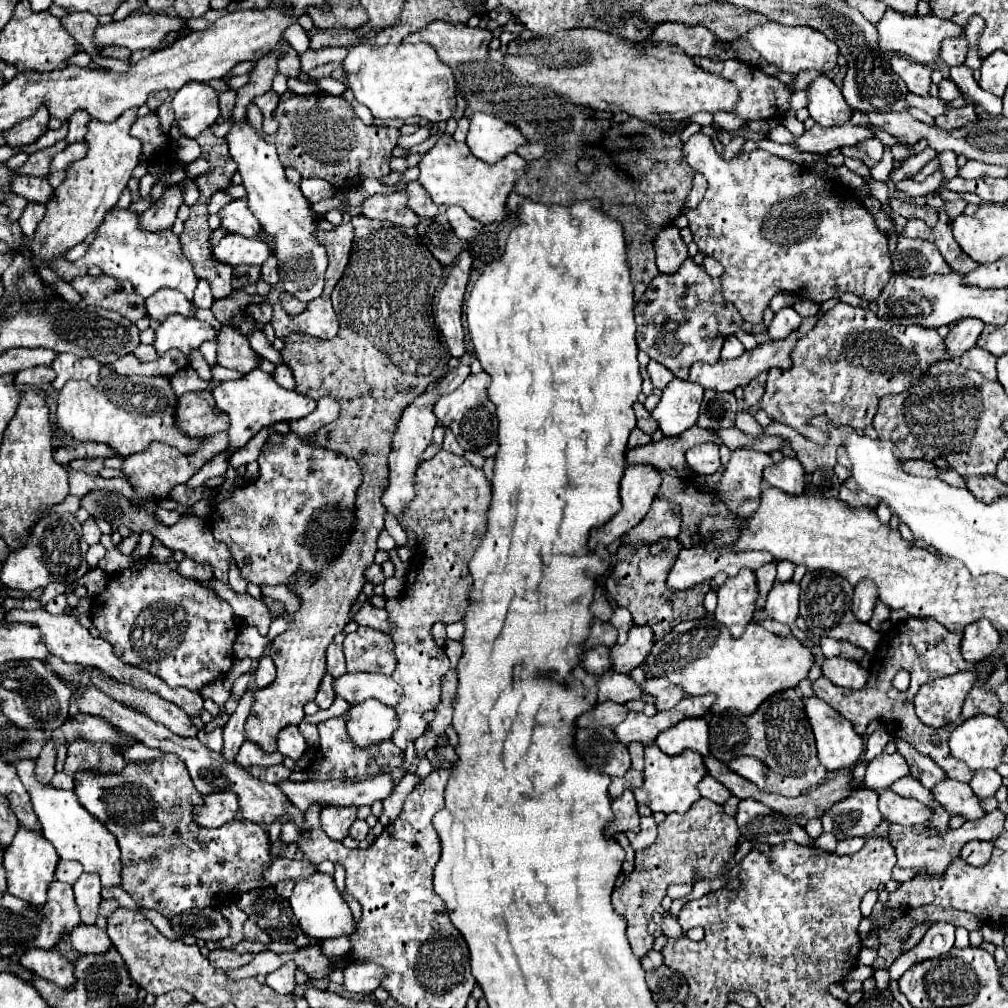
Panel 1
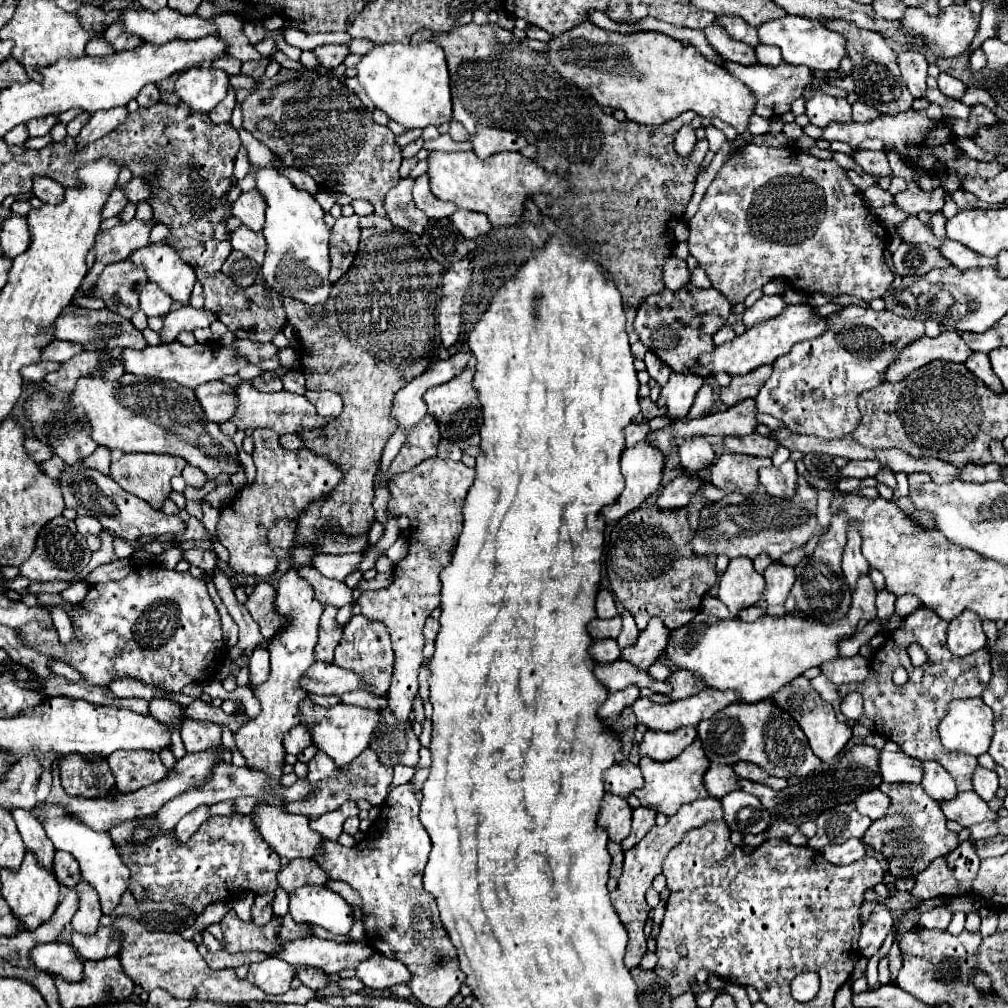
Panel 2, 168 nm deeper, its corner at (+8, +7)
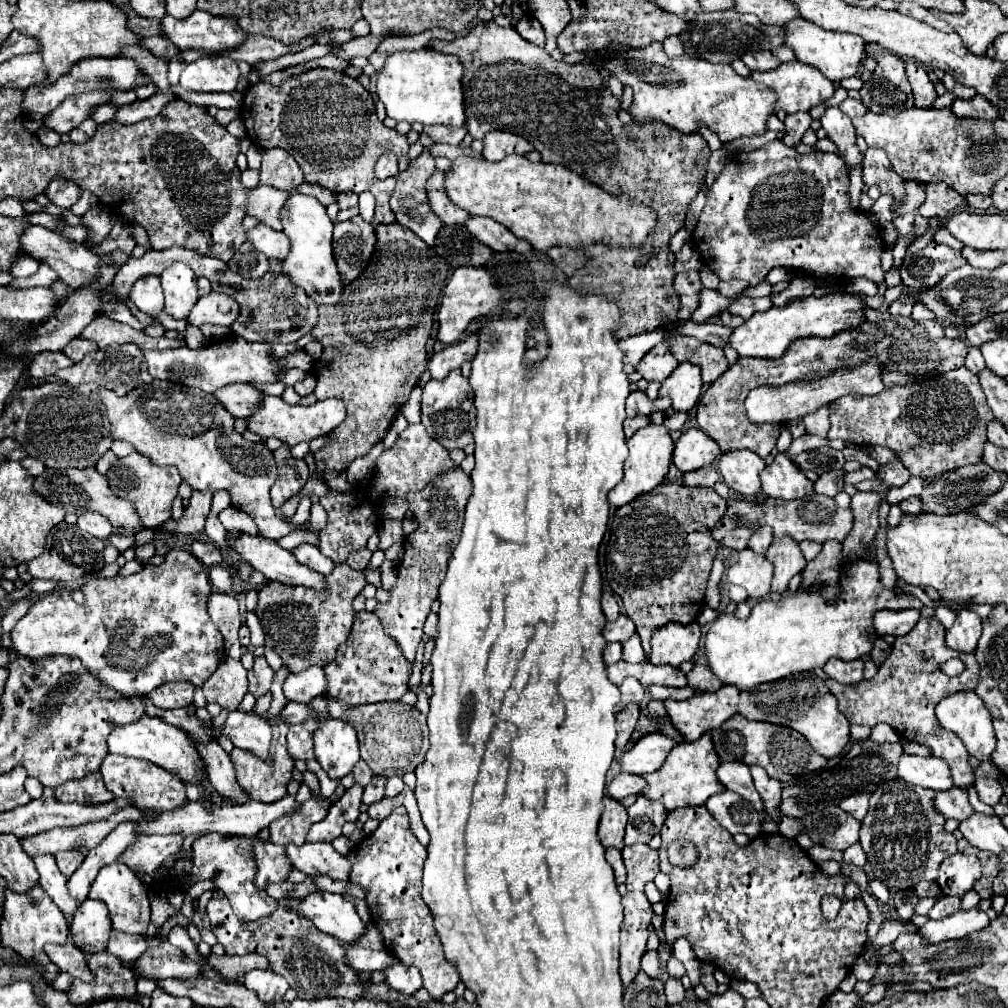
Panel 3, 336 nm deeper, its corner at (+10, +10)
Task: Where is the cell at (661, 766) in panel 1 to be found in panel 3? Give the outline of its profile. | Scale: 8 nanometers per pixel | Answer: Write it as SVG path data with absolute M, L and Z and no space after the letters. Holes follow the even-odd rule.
M702 734L694 742L680 742L678 746L674 746L674 750L670 750L660 770L644 774L648 788L642 790L642 796L646 796L648 800L660 800L668 812L682 806L700 806L710 796L724 790L724 786L716 778L718 764L720 760L718 760L718 754L714 752L714 746L708 734Z

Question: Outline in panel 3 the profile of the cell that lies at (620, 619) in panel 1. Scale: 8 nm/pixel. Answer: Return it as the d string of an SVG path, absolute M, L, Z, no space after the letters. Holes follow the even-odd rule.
M634 634L628 642L624 642L624 644L622 644L622 650L624 650L624 656L622 656L622 658L624 658L626 662L638 664L638 662L646 660L646 654L644 654L644 650L642 650L640 636L638 636L638 634Z

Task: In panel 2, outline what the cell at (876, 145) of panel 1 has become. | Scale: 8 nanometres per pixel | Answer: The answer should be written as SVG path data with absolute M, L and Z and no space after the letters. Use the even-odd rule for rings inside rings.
M856 151L854 153L854 161L862 167L868 175L872 177L890 177L892 169L888 165L886 157L862 157L862 153L874 153L874 151Z

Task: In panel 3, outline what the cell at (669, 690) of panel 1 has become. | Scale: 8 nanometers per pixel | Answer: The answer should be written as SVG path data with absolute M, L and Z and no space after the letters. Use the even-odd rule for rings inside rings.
M694 664L694 668L686 674L688 678L688 686L700 690L700 692L714 692L722 686L722 682L718 684L718 678L714 678L714 674L710 674L710 668L704 664Z

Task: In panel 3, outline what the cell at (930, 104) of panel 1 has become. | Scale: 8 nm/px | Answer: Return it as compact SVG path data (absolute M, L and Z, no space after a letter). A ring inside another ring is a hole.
M974 96L972 100L954 100L952 102L952 112L958 118L986 118L986 120L994 120L998 118L996 108L984 98L984 96Z

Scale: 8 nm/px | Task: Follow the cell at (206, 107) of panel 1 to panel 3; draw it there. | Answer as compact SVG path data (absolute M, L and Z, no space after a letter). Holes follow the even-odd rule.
M208 56L188 64L180 76L180 86L194 92L232 92L240 70L224 56Z

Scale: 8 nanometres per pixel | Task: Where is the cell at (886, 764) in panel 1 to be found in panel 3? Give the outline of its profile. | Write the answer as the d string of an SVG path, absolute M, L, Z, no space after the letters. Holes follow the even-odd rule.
M902 754L898 760L898 776L914 786L932 790L946 790L952 786L946 762L934 756L924 758L916 754Z

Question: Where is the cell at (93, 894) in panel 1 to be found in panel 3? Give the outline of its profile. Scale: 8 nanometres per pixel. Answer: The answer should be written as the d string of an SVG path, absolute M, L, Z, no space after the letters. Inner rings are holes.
M86 900L78 906L72 924L70 934L74 944L86 952L96 954L106 948L106 938L110 934L110 916L106 914L106 906L102 906L100 900Z

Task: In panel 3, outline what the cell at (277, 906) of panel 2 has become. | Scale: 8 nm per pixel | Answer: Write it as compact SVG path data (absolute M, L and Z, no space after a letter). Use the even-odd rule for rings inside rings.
M208 834L194 840L194 878L198 880L212 880L218 890L222 890L232 910L238 918L252 922L264 916L270 916L278 907L277 900L268 896L264 889L254 886L256 875L256 862L252 852L252 839L245 836L220 836ZM212 870L212 872L210 872Z

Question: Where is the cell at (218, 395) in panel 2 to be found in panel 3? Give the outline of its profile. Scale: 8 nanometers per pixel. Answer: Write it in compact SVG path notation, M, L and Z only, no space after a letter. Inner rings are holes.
M230 384L218 388L214 396L234 418L248 418L254 412L254 406L258 406L262 392L258 392L252 384Z

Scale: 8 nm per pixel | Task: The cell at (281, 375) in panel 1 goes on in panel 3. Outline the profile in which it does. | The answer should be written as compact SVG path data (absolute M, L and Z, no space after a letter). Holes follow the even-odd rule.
M306 374L304 380L300 380L300 382L294 384L294 390L296 390L296 394L300 394L300 396L310 394L310 392L314 390L314 376L312 376L312 374Z

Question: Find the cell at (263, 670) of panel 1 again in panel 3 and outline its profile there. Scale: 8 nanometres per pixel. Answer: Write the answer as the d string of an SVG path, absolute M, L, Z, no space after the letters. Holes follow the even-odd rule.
M260 656L254 660L254 668L248 672L248 692L254 696L254 698L260 698L264 696L268 690L270 690L270 684L272 684L272 678L274 678L274 670L268 666L266 658Z

